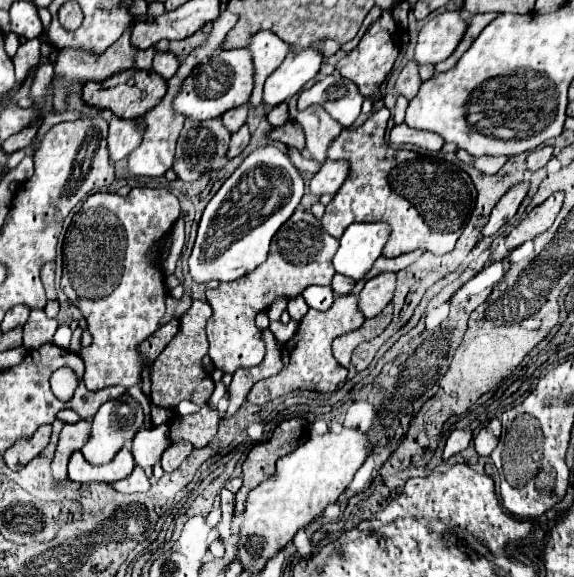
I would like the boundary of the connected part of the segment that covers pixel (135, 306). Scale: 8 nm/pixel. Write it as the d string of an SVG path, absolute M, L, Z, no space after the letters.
M134 187L126 197L94 193L72 217L64 239L60 287L80 309L92 335L92 345L78 351L86 365L84 383L90 391L110 385L128 389L142 383L146 361L138 345L160 329L168 297L164 271L158 261L148 261L148 251L168 235L178 217L176 195L148 187Z

